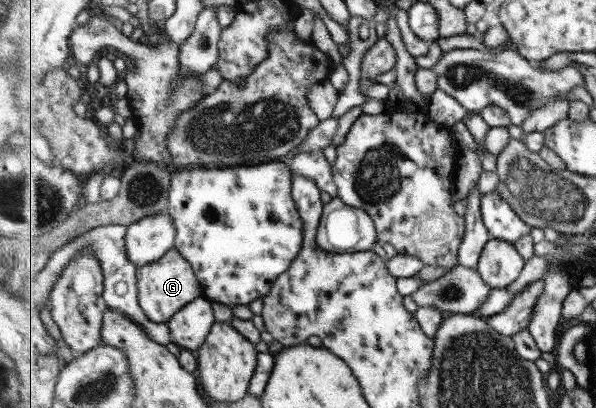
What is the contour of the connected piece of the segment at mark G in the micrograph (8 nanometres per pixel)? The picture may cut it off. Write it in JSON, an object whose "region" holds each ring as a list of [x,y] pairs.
{"region":[[[176,247],[158,261],[137,267],[137,278],[140,305],[154,323],[167,324],[182,308],[199,297],[204,297],[203,287],[193,265]]]}

